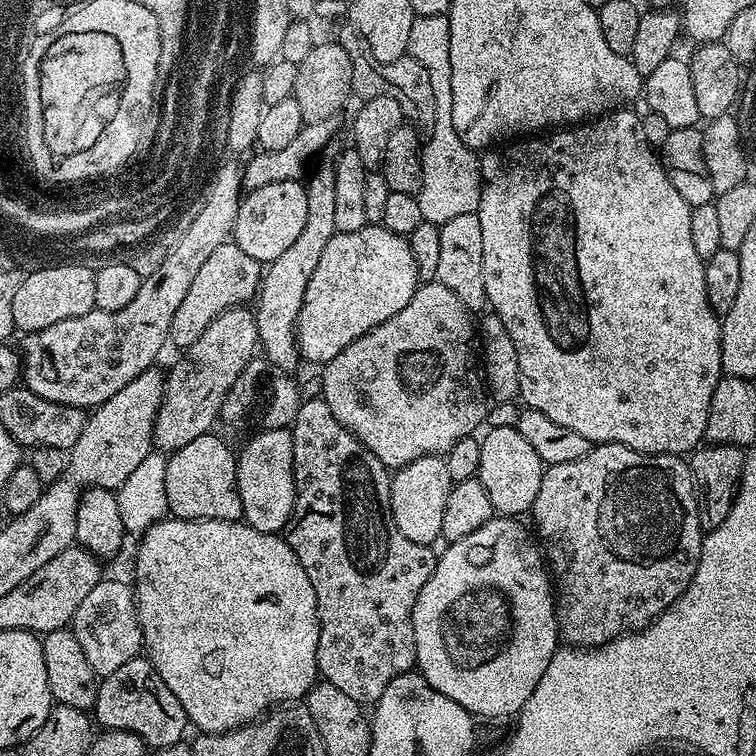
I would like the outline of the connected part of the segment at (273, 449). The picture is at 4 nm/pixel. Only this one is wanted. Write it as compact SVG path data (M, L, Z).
M261 427L260 432L256 432L244 444L244 449L239 449L236 458L236 481L238 482L238 498L242 498L242 520L243 523L249 524L254 530L259 532L275 532L283 533L288 527L292 511L294 510L294 502L296 501L296 483L294 482L294 446L292 445L292 433L286 428L266 428Z

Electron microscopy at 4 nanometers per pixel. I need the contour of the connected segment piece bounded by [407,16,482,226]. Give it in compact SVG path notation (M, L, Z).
M416 16L410 29L407 55L426 70L430 86L434 86L436 121L422 144L422 182L416 193L422 206L425 224L437 226L462 214L476 212L480 205L480 162L477 153L454 130L452 121L452 91L450 90L450 22L444 16Z

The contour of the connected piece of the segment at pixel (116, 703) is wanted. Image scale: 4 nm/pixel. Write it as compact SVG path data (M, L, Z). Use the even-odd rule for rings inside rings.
M146 658L126 662L126 666L118 666L114 674L105 676L99 681L96 689L94 720L104 730L122 730L138 734L138 738L142 738L145 745L152 750L181 743L185 739L184 731L189 731L190 728L186 710L182 710L182 702L174 698L174 690L170 690L170 686L162 682L162 674L158 674L158 670L154 670L154 666Z

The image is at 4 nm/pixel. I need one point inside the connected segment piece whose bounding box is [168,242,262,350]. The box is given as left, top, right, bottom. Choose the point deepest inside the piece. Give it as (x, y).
(229, 278)

